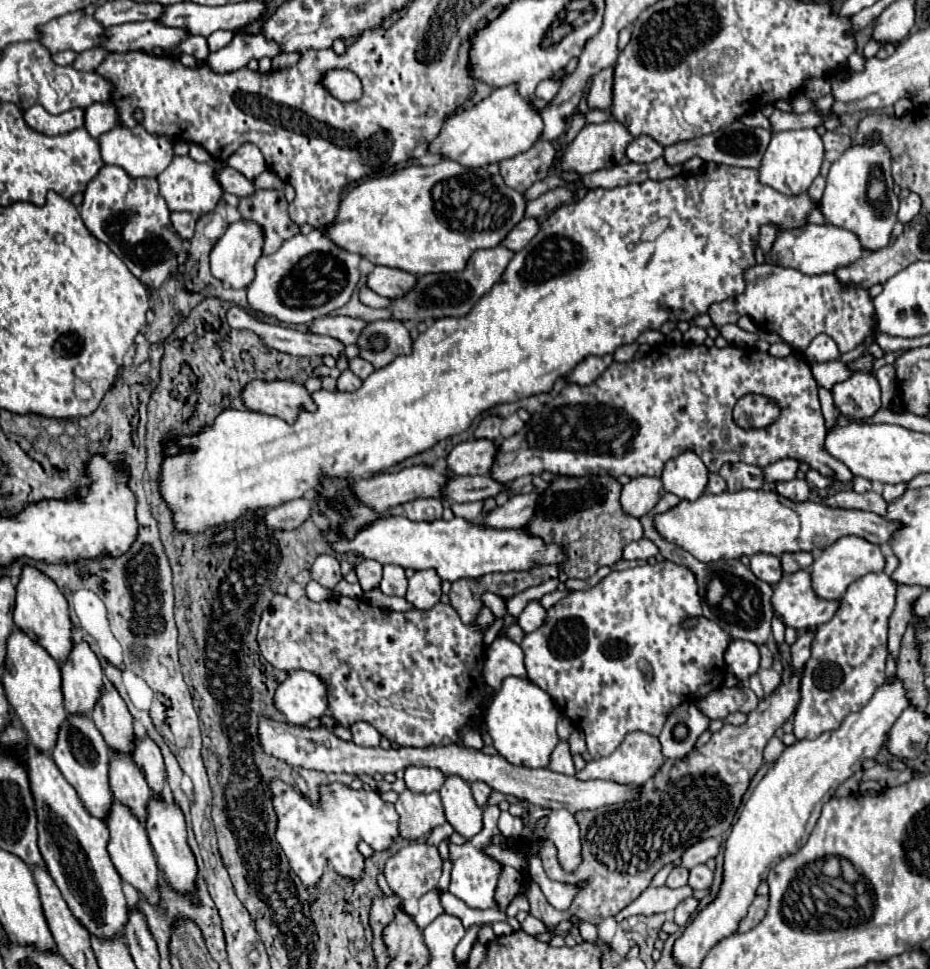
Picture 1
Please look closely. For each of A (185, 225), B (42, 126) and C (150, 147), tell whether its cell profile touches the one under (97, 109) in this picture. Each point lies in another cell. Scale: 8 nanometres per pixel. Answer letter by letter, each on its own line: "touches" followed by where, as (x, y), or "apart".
A: apart
B: touches (83, 118)
C: touches (108, 131)

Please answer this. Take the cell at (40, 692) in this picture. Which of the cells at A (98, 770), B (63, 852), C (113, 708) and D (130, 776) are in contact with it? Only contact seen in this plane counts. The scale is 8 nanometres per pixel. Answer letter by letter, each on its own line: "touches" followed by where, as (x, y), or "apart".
A: touches (58, 733)
B: touches (29, 742)
C: apart
D: apart

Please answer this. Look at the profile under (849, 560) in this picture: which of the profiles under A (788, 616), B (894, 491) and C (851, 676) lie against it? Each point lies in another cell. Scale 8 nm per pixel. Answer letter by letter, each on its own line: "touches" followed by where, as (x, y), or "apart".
A: touches (814, 591)
B: apart
C: touches (857, 580)

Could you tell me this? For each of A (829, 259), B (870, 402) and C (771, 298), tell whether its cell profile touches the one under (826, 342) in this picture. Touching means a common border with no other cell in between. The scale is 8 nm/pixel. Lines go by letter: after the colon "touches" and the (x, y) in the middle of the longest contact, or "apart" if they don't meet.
A: apart
B: apart
C: touches (828, 336)

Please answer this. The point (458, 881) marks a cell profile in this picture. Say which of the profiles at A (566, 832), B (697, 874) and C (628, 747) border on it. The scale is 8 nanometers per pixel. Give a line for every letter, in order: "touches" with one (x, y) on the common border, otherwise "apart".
A: apart
B: apart
C: apart

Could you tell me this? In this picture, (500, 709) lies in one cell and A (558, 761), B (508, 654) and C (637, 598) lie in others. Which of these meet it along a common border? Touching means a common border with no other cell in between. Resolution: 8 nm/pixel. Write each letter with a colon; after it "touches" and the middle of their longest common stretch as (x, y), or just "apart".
A: touches (550, 753)
B: touches (506, 677)
C: touches (545, 691)

